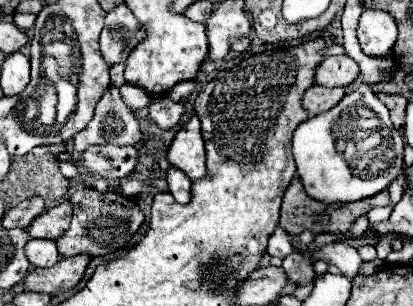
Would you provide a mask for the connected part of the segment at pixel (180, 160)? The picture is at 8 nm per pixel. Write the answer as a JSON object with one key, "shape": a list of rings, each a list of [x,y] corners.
{"shape":[[[193,116],[173,138],[173,144],[167,152],[167,160],[183,170],[191,180],[199,180],[207,174],[205,168],[205,144],[201,138],[199,118]]]}

